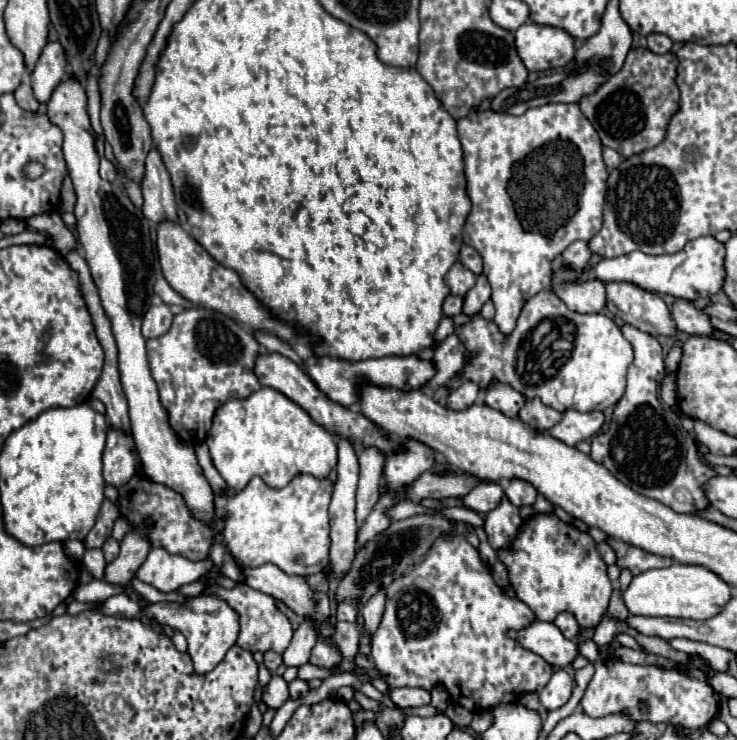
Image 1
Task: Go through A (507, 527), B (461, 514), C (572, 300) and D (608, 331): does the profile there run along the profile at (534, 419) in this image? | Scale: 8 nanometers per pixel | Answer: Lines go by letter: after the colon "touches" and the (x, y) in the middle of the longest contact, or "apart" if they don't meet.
A: apart
B: apart
C: apart
D: touches (543, 403)

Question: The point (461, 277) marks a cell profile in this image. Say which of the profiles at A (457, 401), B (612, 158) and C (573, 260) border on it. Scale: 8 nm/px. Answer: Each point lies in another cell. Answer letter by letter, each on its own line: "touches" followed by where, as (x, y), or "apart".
A: apart
B: apart
C: apart

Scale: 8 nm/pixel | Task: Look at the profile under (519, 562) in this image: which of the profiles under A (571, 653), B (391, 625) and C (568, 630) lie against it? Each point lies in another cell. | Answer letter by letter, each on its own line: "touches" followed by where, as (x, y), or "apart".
A: touches (544, 620)
B: touches (527, 606)
C: touches (571, 614)

